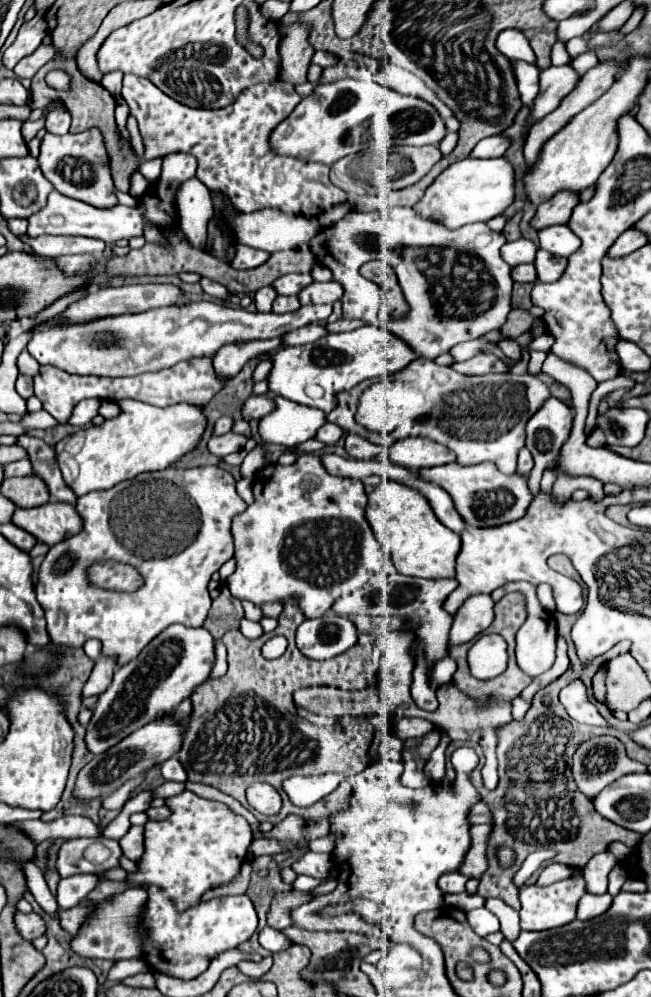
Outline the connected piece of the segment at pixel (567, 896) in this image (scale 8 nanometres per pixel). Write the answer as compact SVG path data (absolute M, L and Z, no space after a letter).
M576 873L570 879L558 881L554 885L548 887L538 887L538 885L520 885L520 925L522 929L528 931L544 931L544 929L554 929L554 927L562 927L566 923L572 923L576 919L576 907L578 907L578 899L586 893L586 881L582 877L582 873Z

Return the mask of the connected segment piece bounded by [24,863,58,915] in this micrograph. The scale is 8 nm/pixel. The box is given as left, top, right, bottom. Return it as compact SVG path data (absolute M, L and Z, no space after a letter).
M26 863L24 865L24 875L26 875L26 881L28 881L28 889L30 893L34 895L36 903L50 915L58 915L58 903L54 899L54 895L50 893L46 881L44 881L44 875L42 871L34 865L34 863Z

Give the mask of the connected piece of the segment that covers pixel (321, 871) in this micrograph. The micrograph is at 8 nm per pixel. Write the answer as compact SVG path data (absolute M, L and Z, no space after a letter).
M306 851L306 855L292 865L292 869L296 873L304 873L304 875L310 875L310 877L316 877L316 879L326 879L330 865L332 865L330 853Z

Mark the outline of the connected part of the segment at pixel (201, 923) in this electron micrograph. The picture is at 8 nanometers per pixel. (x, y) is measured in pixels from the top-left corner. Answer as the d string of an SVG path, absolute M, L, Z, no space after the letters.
M140 887L148 893L148 901L140 917L140 927L144 929L142 959L156 973L184 981L196 979L208 969L216 955L248 941L258 927L258 917L248 895L228 895L210 901L198 901L194 907L180 911L178 903L174 903L174 899L170 899L160 887Z

